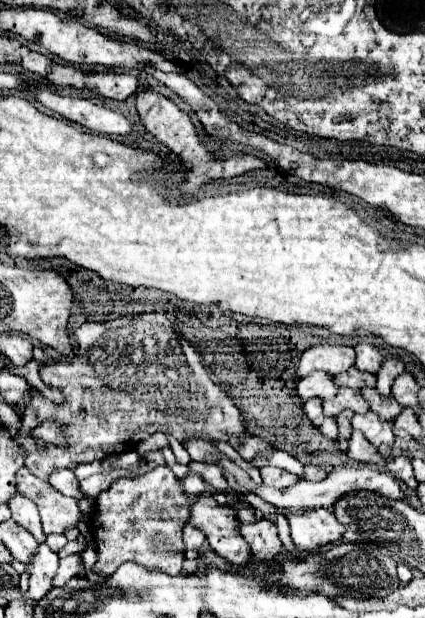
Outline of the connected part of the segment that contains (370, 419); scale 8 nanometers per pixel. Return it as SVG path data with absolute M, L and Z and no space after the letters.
M374 412L354 414L352 416L352 428L360 430L366 436L366 440L374 446L380 446L380 444L392 446L394 444L392 422L382 422Z

